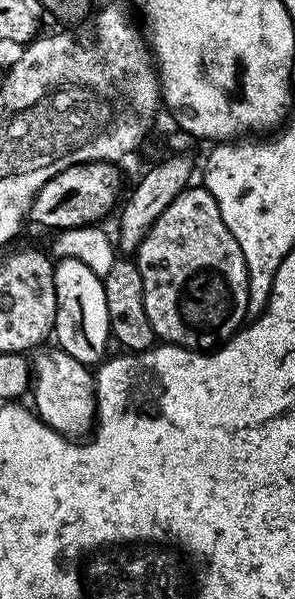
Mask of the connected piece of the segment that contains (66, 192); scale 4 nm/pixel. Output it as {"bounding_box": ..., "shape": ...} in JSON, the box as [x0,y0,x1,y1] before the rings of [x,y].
{"bounding_box":[28,163,120,229],"shape":[[[79,163],[62,169],[34,197],[28,219],[40,227],[55,229],[84,229],[96,225],[117,206],[116,198],[120,195],[120,171],[116,163]]]}

